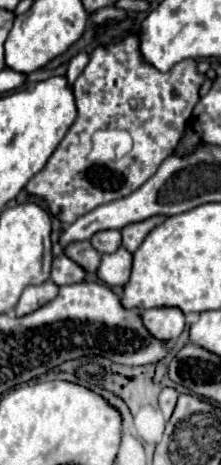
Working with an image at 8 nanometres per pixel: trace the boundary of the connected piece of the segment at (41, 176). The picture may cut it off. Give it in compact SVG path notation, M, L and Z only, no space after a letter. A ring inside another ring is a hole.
M136 34L126 36L120 44L98 46L72 86L78 116L44 170L26 184L26 192L44 200L50 214L62 224L72 224L82 214L132 194L152 178L162 160L174 152L192 108L198 102L202 82L204 76L196 72L194 60L184 60L166 74L144 64ZM108 129L129 133L134 146L124 158L108 162L104 168L92 168L88 160L92 134Z

